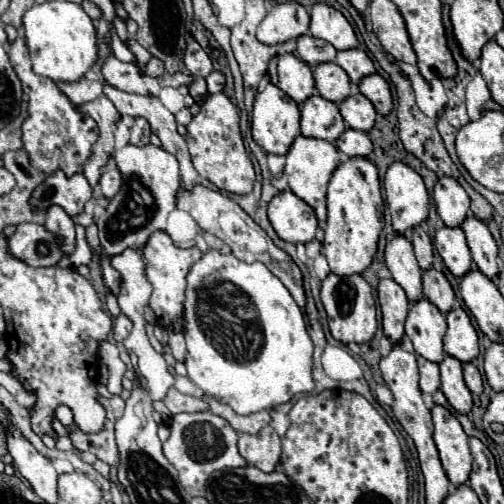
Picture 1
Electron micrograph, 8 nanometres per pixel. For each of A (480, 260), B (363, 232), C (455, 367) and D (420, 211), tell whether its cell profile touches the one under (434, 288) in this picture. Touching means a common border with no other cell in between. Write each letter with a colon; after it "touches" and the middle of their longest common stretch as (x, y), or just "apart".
A: apart
B: apart
C: apart
D: apart

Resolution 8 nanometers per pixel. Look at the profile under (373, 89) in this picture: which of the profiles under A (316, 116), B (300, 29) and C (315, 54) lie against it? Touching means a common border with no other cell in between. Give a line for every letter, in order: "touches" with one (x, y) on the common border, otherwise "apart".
A: apart
B: apart
C: apart

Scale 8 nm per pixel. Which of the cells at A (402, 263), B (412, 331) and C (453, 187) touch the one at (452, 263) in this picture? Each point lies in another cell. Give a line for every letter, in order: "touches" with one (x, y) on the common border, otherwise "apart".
A: apart
B: apart
C: touches (450, 227)

